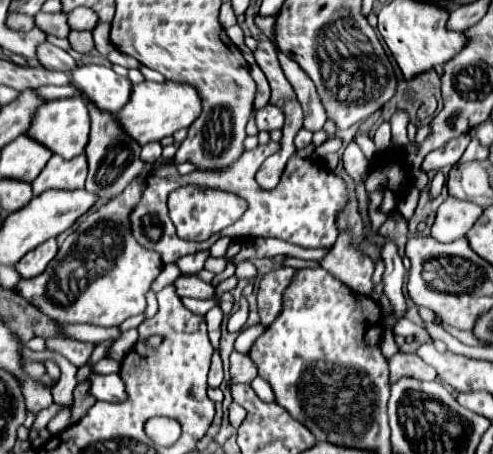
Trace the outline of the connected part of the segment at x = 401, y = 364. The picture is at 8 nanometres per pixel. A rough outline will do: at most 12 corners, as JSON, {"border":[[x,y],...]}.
{"border":[[397,352],[389,360],[391,382],[401,376],[435,380],[435,368],[419,356]]}

